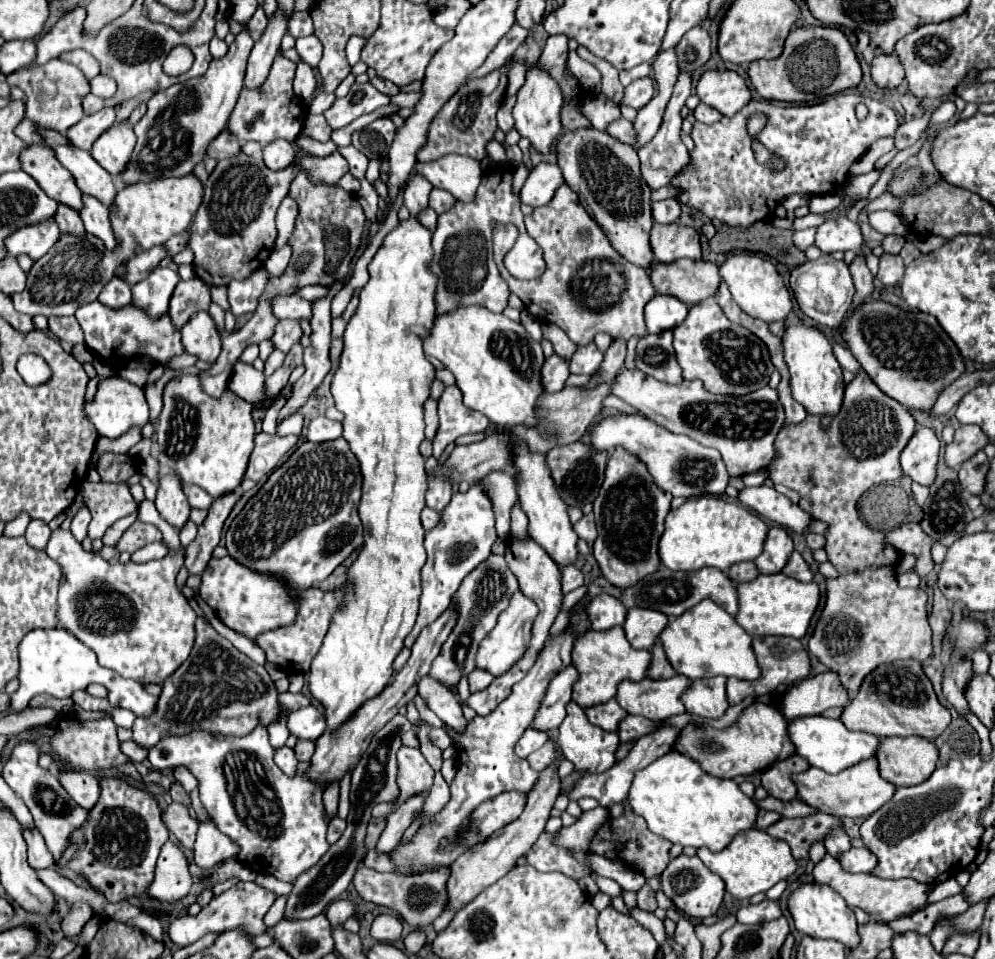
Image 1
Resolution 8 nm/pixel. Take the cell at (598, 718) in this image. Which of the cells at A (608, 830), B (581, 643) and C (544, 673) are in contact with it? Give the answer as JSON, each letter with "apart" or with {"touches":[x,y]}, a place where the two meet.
{"A":"apart","B":{"touches":[599,703]},"C":"apart"}

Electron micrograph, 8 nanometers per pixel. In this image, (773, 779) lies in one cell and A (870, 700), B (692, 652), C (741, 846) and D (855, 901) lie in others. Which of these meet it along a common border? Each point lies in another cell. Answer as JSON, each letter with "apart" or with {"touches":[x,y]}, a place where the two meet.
{"A":"apart","B":"apart","C":"apart","D":"apart"}

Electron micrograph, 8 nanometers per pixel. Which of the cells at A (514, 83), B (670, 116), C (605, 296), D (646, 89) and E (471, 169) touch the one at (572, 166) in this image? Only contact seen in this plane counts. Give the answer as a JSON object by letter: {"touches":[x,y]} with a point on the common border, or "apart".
{"A":"apart","B":{"touches":[641,172]},"C":{"touches":[603,231]},"D":"apart","E":"apart"}

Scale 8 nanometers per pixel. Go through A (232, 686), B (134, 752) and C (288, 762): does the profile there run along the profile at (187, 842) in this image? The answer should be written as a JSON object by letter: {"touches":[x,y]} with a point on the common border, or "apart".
{"A":"apart","B":"apart","C":"apart"}

